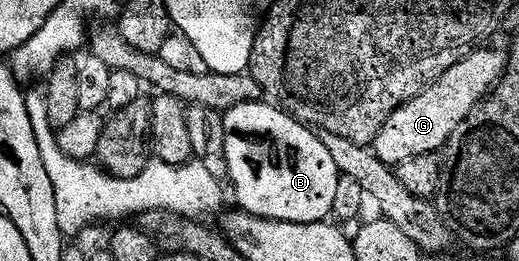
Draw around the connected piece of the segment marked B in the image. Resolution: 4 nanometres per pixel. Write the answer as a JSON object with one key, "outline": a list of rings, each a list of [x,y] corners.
{"outline":[[[245,105],[223,112],[225,123],[225,159],[229,167],[227,182],[236,190],[239,210],[249,211],[263,219],[291,223],[318,223],[332,214],[334,196],[341,173],[330,157],[330,149],[322,145],[319,134],[293,119],[275,105]]]}

